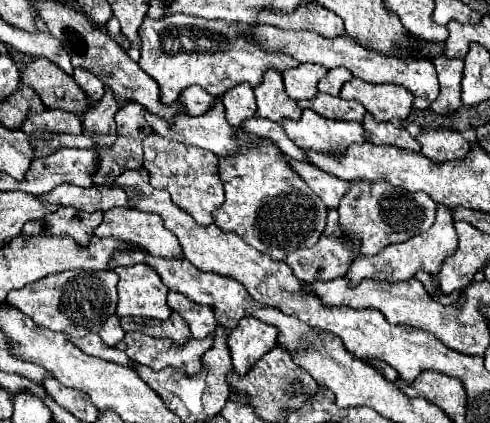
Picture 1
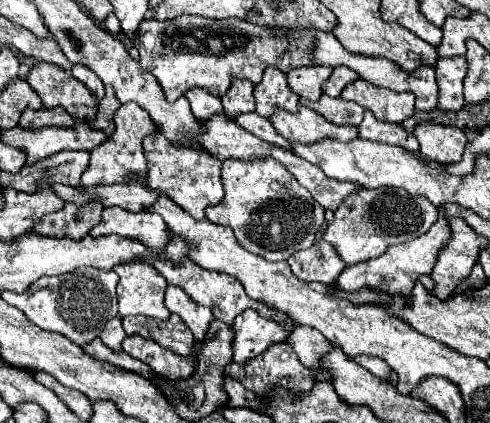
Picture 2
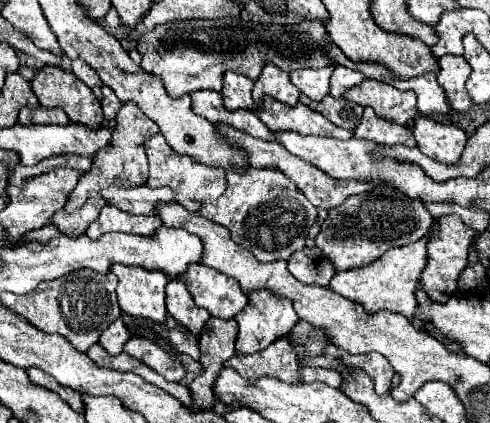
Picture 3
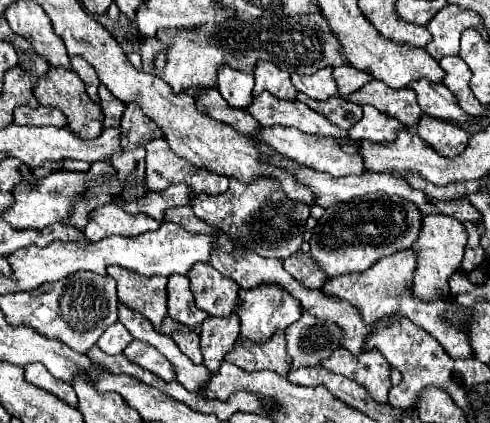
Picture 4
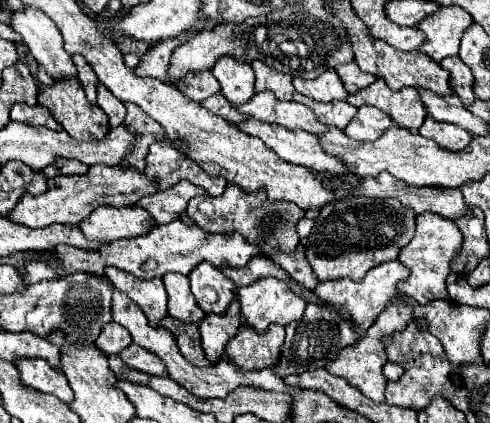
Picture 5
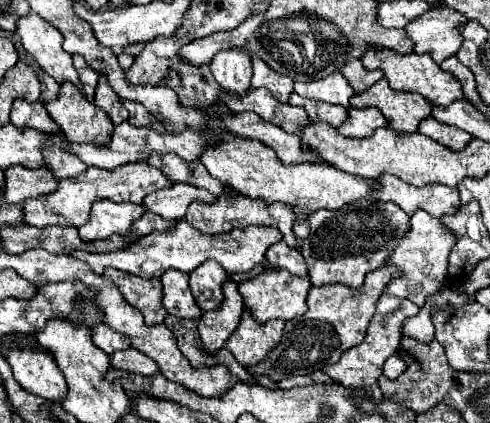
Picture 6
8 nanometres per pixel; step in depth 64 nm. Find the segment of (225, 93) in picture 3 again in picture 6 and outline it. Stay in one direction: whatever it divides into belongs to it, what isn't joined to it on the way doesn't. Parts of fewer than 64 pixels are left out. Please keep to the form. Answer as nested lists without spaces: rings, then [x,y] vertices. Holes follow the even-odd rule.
[[[244,50],[218,52],[210,64],[216,82],[234,96],[244,96],[250,90],[252,62]]]

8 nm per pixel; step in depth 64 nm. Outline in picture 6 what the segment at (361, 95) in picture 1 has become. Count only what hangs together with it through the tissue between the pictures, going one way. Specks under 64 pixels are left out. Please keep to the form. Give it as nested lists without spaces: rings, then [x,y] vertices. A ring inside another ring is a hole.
[[[382,78],[370,90],[354,94],[350,100],[352,108],[376,106],[386,116],[390,128],[396,132],[416,132],[418,124],[430,116],[430,102],[416,92],[396,92],[390,90],[388,82]]]

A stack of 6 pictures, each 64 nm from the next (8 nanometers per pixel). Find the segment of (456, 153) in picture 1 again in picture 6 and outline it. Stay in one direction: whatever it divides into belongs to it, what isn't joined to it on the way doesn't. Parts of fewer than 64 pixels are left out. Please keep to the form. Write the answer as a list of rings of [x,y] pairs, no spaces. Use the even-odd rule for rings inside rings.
[[[432,116],[424,118],[420,122],[420,128],[418,128],[420,134],[436,140],[438,144],[450,148],[450,150],[462,150],[468,146],[468,142],[472,140],[472,136],[456,126],[448,126],[448,124],[442,124],[438,120],[434,120]]]

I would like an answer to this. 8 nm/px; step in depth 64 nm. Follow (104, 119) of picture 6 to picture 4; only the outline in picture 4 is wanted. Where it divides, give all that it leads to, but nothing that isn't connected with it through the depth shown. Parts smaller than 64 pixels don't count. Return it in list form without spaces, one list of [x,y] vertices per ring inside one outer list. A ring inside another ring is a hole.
[[[50,68],[44,76],[38,78],[38,82],[34,84],[34,96],[36,100],[42,104],[42,106],[54,106],[58,110],[62,110],[68,118],[68,128],[72,128],[74,132],[80,132],[80,136],[88,136],[88,140],[92,140],[94,136],[98,136],[102,132],[102,120],[104,120],[104,114],[102,114],[102,108],[100,104],[92,102],[90,96],[86,94],[86,86],[84,82],[72,72],[72,70],[66,70],[66,68]]]

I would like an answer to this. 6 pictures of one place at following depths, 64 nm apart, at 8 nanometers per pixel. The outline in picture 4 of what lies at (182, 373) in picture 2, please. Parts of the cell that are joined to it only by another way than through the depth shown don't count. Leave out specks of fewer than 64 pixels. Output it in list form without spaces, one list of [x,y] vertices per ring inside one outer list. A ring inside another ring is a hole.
[[[132,340],[126,348],[126,356],[128,356],[128,360],[140,364],[142,368],[150,370],[152,374],[160,376],[166,382],[172,382],[176,378],[172,364],[168,360],[164,360],[164,356],[160,356],[160,352],[156,348],[152,348],[150,344],[144,344],[142,340]]]

